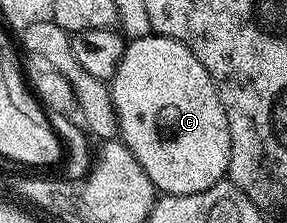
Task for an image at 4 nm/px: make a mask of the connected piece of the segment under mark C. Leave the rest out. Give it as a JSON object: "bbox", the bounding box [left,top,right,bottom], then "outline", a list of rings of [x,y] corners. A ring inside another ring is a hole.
{"bbox":[110,34,232,196],"outline":[[[155,34],[128,40],[110,87],[119,139],[123,140],[130,154],[134,154],[138,166],[142,166],[157,193],[170,196],[198,194],[227,177],[232,147],[226,110],[210,74],[206,74],[202,62],[190,54],[185,44]]]}

